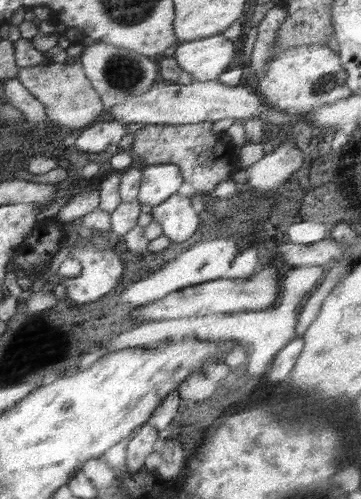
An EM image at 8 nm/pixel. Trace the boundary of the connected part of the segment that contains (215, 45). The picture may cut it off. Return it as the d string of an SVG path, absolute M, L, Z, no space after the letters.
M212 35L208 38L181 41L174 54L180 68L189 72L196 81L216 80L228 70L236 54L234 44L224 35Z

